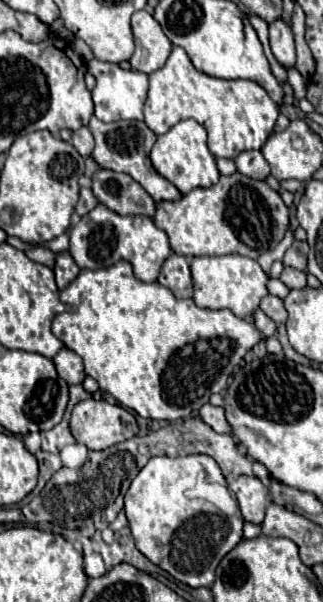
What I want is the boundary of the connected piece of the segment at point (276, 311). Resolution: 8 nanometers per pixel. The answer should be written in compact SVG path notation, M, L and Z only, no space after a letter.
M273 295L263 297L263 301L259 303L259 309L261 309L265 315L269 315L275 323L285 323L285 315L283 315L285 307L283 307L283 301L281 301L279 297L273 297Z

